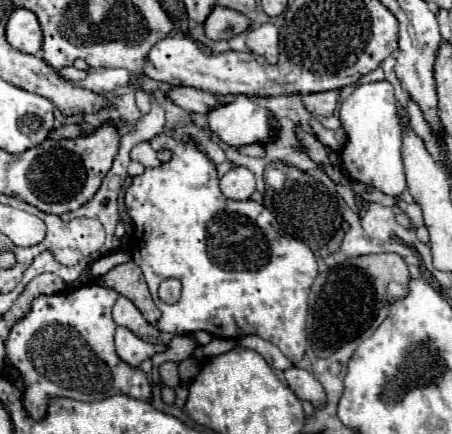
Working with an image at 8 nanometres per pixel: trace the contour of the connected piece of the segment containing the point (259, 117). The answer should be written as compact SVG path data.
M235 96L233 102L209 112L209 128L221 138L221 142L225 142L233 148L241 148L241 146L249 146L249 144L273 146L281 136L281 128L277 122L271 122L271 116L275 116L275 114L271 110L255 104L251 98Z

